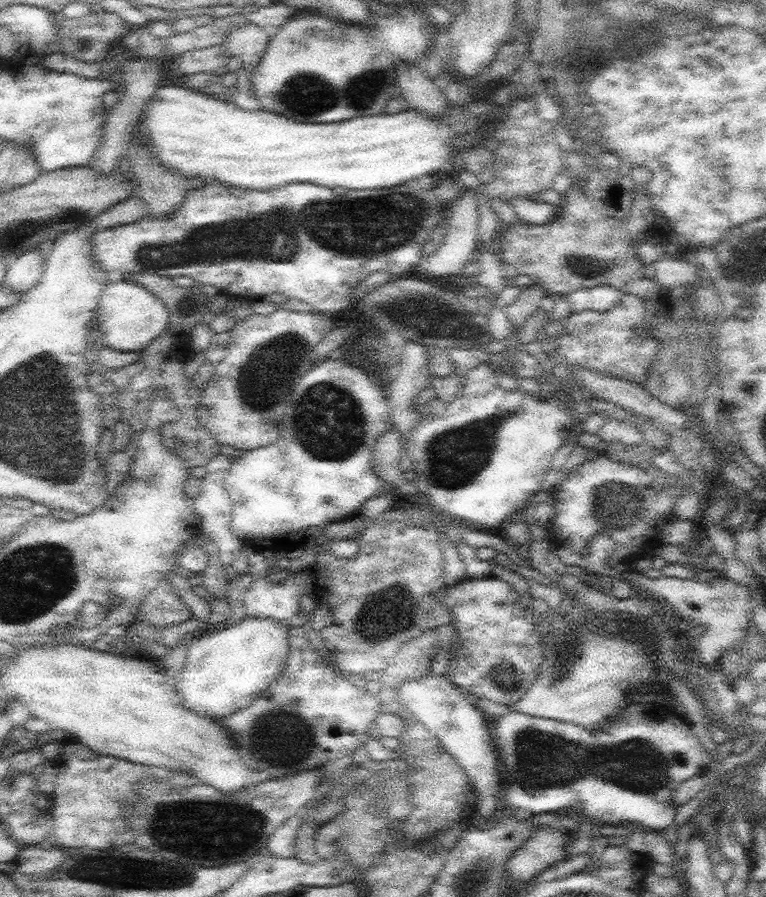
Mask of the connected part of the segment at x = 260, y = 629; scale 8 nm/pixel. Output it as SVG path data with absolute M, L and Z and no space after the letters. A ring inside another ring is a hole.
M246 615L240 624L197 635L187 646L184 668L176 678L178 696L184 706L220 722L250 706L286 668L290 629L273 618Z

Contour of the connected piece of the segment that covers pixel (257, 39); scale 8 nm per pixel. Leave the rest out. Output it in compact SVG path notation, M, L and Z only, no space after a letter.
M247 22L242 26L233 26L225 43L231 56L242 58L244 69L252 74L262 61L270 39L271 36L264 28L253 22Z

